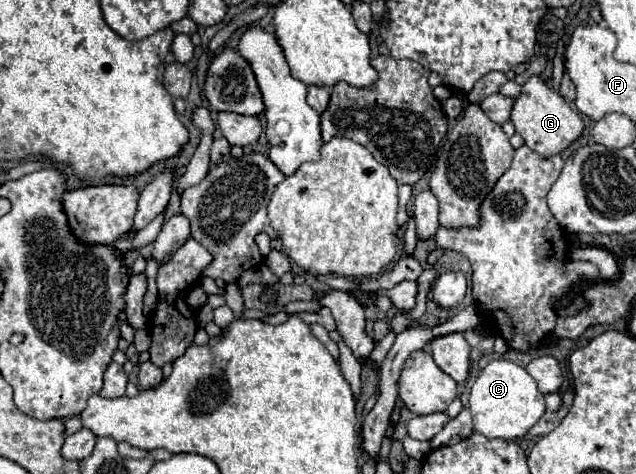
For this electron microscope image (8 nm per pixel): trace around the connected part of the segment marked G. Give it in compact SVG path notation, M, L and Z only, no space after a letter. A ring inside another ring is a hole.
M531 76L523 84L523 90L517 96L513 112L511 112L511 122L515 124L517 134L523 136L525 144L545 158L561 154L583 132L581 114L577 110L573 110L567 104L567 100L561 94L557 94L553 88L549 88L539 76Z

